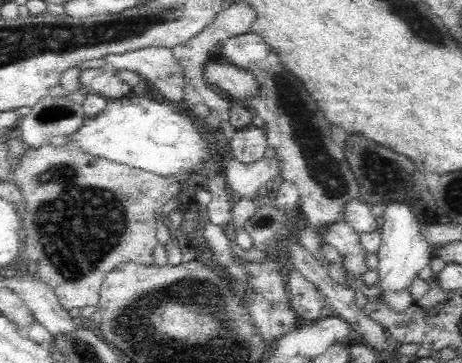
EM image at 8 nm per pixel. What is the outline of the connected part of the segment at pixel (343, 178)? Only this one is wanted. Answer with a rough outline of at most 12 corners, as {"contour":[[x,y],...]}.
{"contour":[[253,33],[224,62],[262,93],[245,105],[297,185],[318,239],[360,199],[344,147],[301,81]]}

